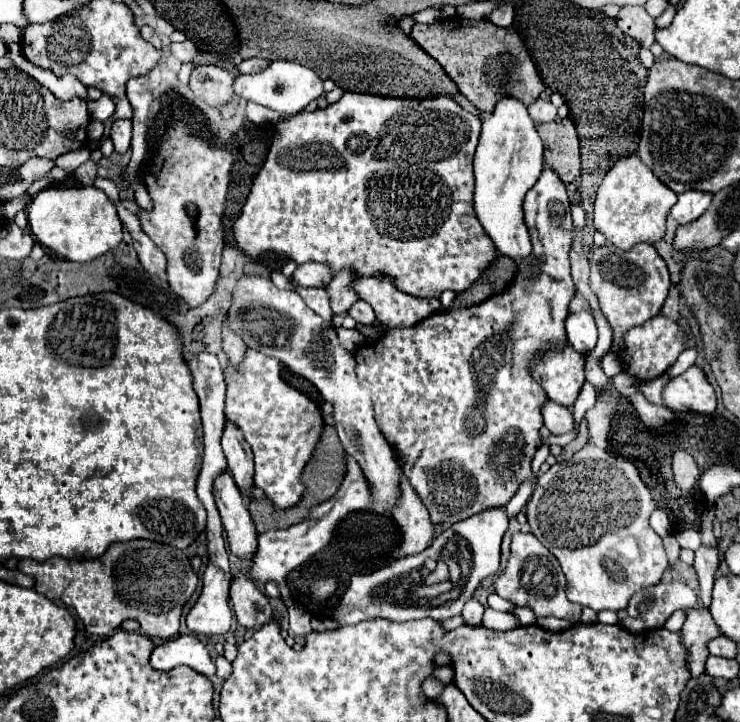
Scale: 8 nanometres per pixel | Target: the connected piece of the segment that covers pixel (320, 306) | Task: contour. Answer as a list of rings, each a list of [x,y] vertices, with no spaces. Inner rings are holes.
[[[296,284],[296,292],[302,296],[302,300],[304,300],[318,316],[322,316],[326,322],[330,320],[332,310],[330,310],[328,292],[326,292],[324,288],[302,288],[302,286]]]

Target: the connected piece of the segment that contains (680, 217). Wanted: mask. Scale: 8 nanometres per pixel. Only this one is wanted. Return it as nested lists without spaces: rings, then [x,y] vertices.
[[[686,190],[684,194],[678,194],[678,202],[672,206],[672,216],[678,224],[690,224],[710,206],[710,202],[712,194]]]

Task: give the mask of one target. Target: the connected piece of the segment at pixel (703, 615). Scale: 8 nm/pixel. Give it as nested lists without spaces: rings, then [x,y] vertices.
[[[694,608],[686,612],[686,622],[682,626],[682,644],[688,650],[686,666],[692,678],[704,674],[704,662],[708,658],[708,642],[720,636],[710,612],[706,608]]]

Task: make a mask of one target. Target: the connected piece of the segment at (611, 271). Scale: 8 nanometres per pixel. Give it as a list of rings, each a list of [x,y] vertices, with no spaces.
[[[606,244],[590,254],[590,266],[590,288],[598,296],[600,310],[614,332],[612,352],[620,354],[624,350],[624,334],[632,326],[644,324],[662,310],[670,288],[666,262],[652,244],[638,244],[628,252]]]

